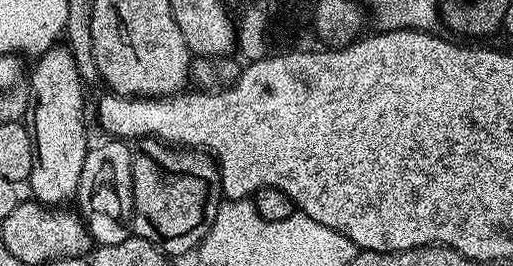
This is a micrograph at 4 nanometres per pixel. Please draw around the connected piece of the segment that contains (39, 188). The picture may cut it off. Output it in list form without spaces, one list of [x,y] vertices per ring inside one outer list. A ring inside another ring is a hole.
[[[55,45],[33,60],[30,92],[24,95],[24,115],[34,138],[34,164],[28,188],[43,205],[66,205],[78,194],[80,169],[84,169],[86,143],[86,95],[70,48]]]

